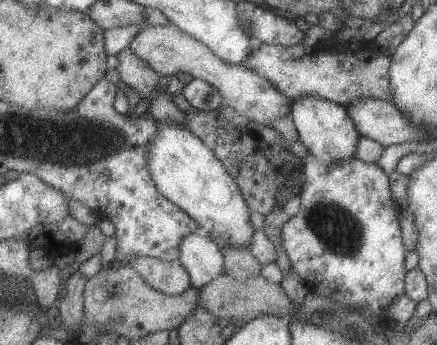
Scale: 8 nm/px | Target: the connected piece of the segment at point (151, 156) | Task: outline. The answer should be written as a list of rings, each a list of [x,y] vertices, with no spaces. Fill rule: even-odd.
[[[161,124],[155,132],[153,140],[147,144],[145,162],[149,168],[149,176],[157,186],[157,192],[181,208],[191,220],[203,228],[211,240],[217,242],[219,248],[223,246],[249,246],[255,230],[249,226],[249,214],[239,186],[227,174],[223,164],[215,158],[215,154],[187,128],[179,124]]]

